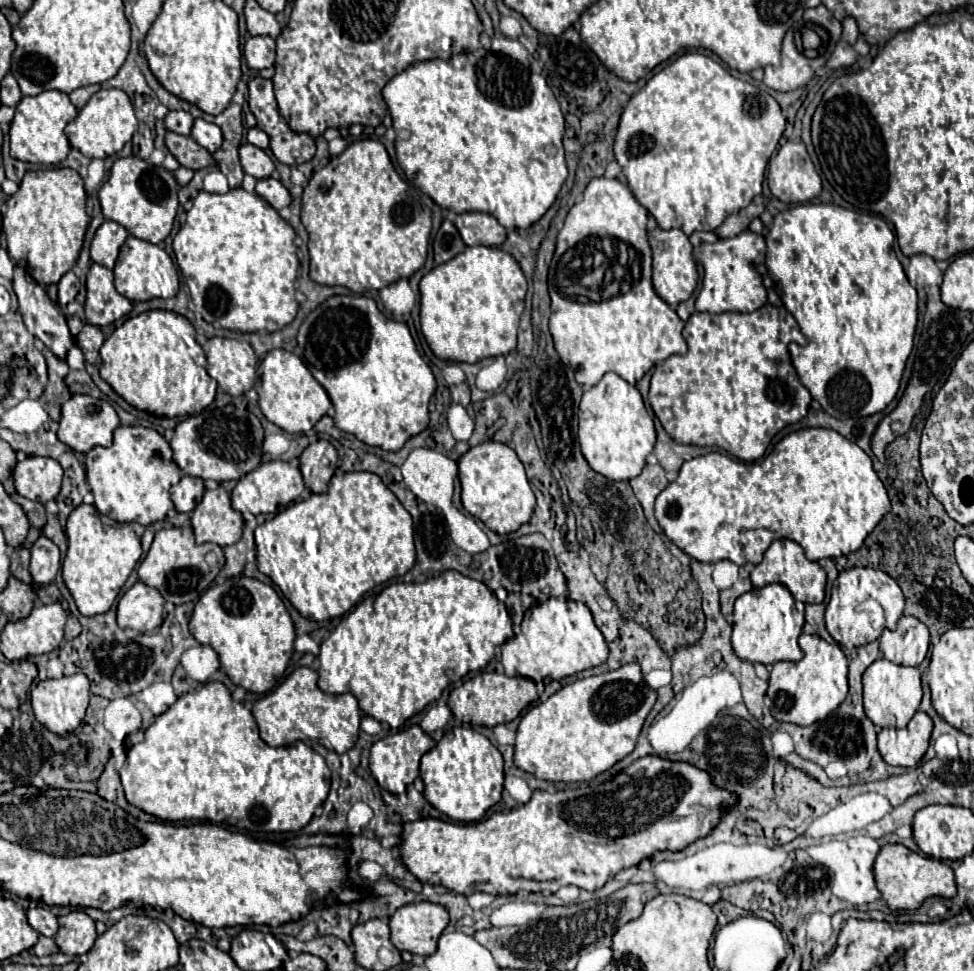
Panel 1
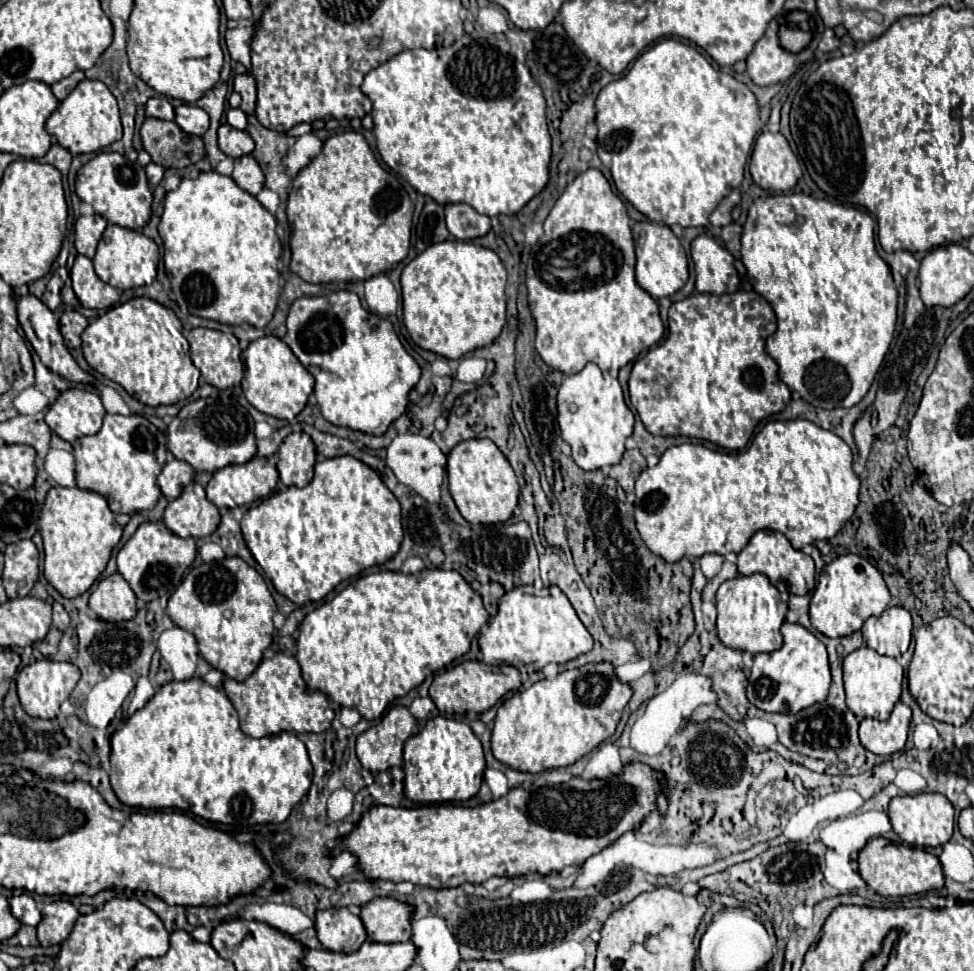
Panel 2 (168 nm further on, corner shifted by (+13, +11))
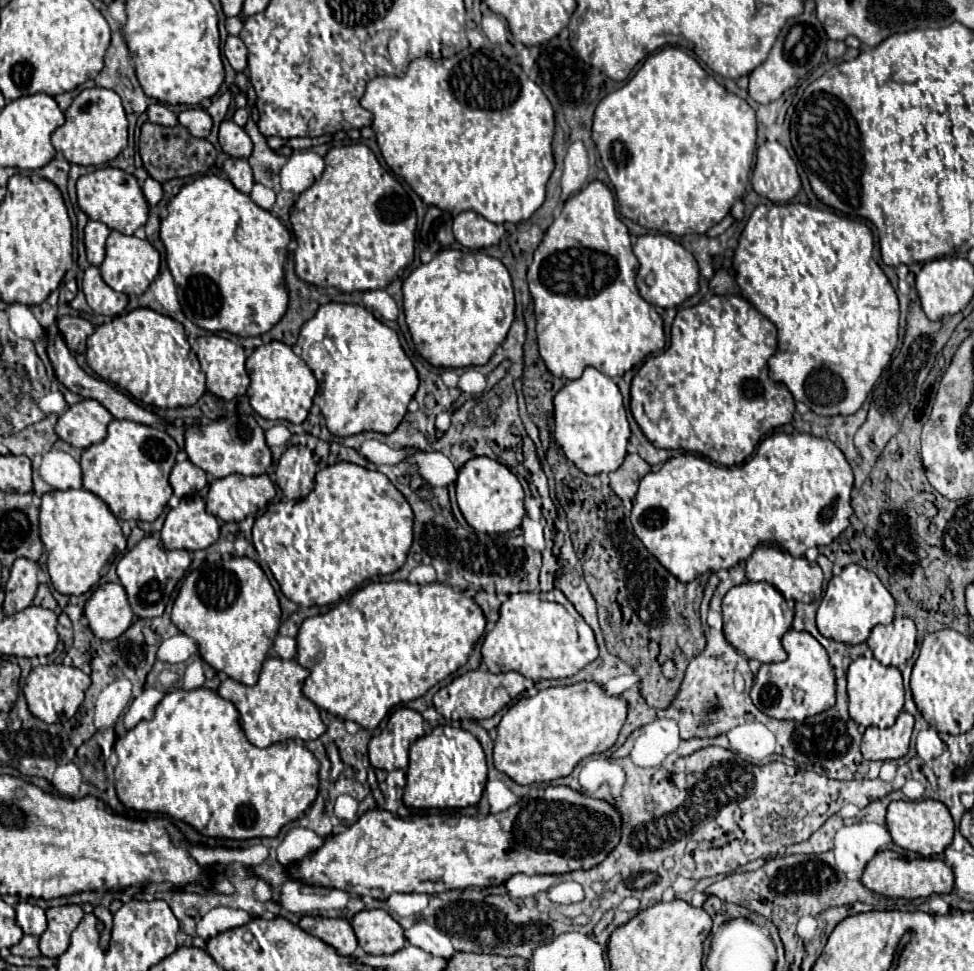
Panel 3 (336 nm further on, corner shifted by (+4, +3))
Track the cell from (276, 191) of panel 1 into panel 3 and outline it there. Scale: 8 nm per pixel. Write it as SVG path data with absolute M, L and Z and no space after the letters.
M226 157L222 169L226 171L228 179L232 181L232 185L242 191L242 193L250 193L254 179L252 179L252 169L248 165L246 159L234 159L234 157Z

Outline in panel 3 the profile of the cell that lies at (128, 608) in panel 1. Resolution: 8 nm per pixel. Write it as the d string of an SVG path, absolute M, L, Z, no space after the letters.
M120 583L98 585L84 605L84 615L90 631L98 639L120 637L134 619L132 609L128 607L126 591Z

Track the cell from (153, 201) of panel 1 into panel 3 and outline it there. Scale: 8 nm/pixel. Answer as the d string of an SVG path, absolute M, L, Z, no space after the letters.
M104 167L82 175L76 183L76 193L78 193L78 205L88 215L88 219L102 221L110 229L120 231L124 235L134 235L134 231L142 227L148 219L148 203L144 199L144 193L140 191L136 177L124 173L122 169Z

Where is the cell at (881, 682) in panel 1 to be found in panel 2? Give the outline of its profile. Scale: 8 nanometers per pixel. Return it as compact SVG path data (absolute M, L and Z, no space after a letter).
M861 647L845 657L843 681L845 681L845 693L847 693L847 707L859 719L865 719L865 717L887 719L901 697L903 667L893 657L883 657L871 647Z

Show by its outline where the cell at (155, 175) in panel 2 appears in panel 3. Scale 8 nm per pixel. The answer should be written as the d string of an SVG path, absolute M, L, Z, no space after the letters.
M148 177L148 179L144 181L144 185L142 185L142 193L144 193L148 205L156 205L156 203L162 199L162 185L160 185L156 179Z

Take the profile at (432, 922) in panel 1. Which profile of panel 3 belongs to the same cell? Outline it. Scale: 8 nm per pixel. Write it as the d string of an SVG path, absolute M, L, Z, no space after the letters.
M364 909L350 921L358 947L368 955L390 955L404 947L404 931L384 909Z

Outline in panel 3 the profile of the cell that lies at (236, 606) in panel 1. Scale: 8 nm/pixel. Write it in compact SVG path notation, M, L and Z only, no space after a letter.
M230 557L214 563L206 561L198 569L186 573L182 587L174 599L172 623L198 643L200 657L210 667L214 667L216 671L224 671L228 677L244 685L256 685L266 653L272 647L280 627L280 603L274 593L274 587L270 585L266 573L256 561L248 557Z

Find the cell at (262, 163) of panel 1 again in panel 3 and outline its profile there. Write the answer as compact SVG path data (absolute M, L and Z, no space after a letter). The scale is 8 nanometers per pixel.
M222 121L218 131L218 143L230 157L248 157L252 153L252 141L242 127L234 121Z

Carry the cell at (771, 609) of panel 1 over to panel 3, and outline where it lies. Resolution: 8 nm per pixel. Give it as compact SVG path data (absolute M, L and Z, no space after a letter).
M740 583L732 587L722 599L724 615L724 635L728 643L744 653L748 659L758 659L760 663L784 661L788 655L782 647L782 635L790 629L794 611L786 607L784 597L768 583Z

